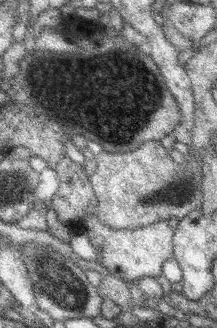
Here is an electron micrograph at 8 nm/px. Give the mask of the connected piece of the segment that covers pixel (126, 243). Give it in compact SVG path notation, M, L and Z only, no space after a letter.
M84 214L78 222L63 222L68 232L85 233L91 245L97 251L97 259L111 276L122 278L124 281L137 282L140 278L158 278L163 264L173 257L173 235L178 221L175 218L160 220L149 225L138 226L134 229L113 230L103 226L94 214Z

